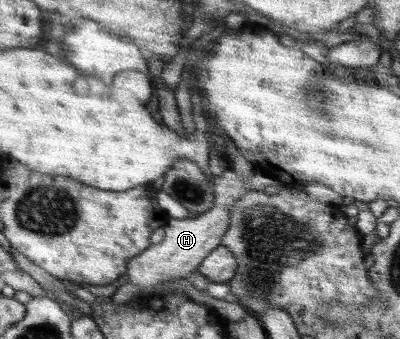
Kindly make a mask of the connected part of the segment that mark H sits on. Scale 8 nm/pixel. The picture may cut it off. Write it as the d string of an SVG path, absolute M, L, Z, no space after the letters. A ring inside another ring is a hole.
M232 166L220 175L214 176L215 199L213 207L192 219L169 219L166 221L165 237L156 244L151 244L146 250L142 251L137 257L131 258L127 264L125 282L130 282L141 289L140 298L146 299L156 295L155 287L162 282L169 280L182 279L190 276L197 270L197 266L202 259L212 250L220 245L220 237L226 232L229 225L231 204L238 200L248 191L262 190L265 186L274 186L284 189L284 183L277 177L269 176L256 169L254 175L248 179L234 173Z

